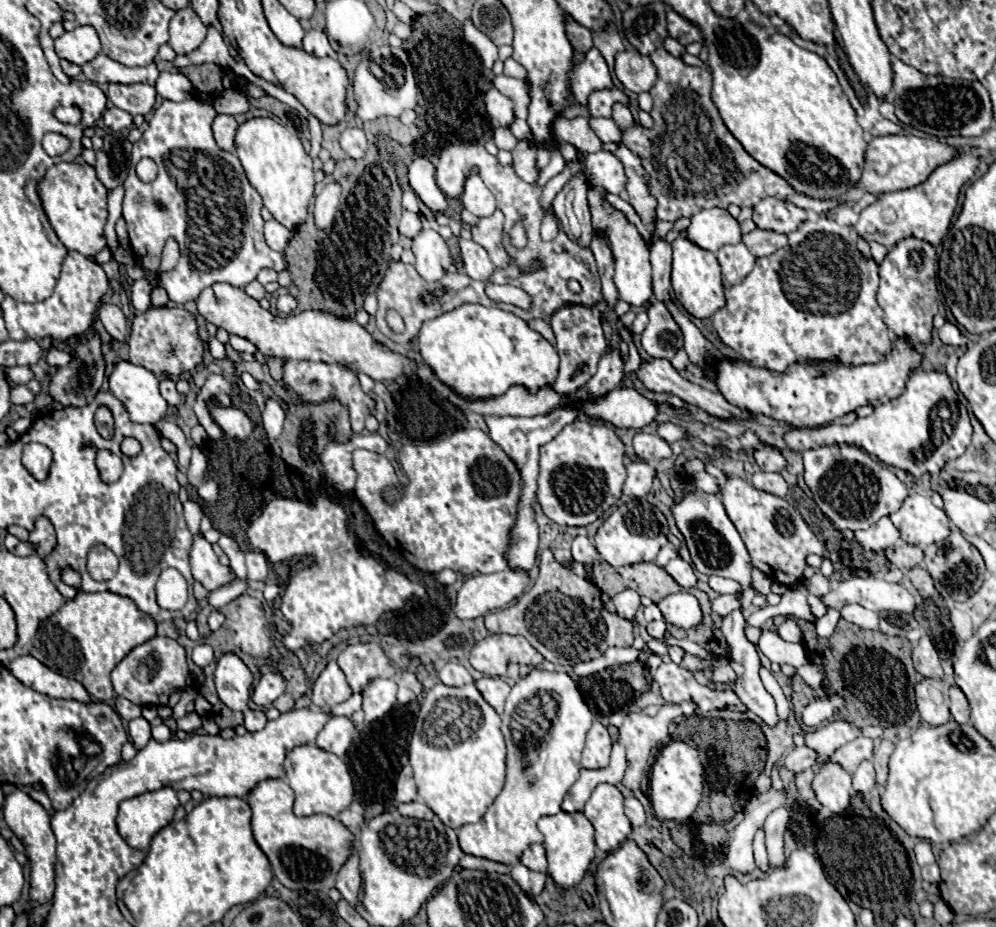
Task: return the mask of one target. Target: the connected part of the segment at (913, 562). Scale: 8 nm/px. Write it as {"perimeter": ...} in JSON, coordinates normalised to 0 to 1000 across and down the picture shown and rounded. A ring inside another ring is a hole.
{"perimeter":[[[906,586],[902,590],[890,592],[890,601],[892,601],[894,607],[898,607],[904,614],[916,614],[916,612],[920,612],[920,609],[926,607],[928,597],[922,590],[918,590],[918,588]]]}

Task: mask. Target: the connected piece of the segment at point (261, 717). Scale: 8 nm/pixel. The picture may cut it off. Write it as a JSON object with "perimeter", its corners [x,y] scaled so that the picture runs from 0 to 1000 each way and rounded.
{"perimeter":[[[247,765],[245,767],[245,776],[247,776],[245,784],[249,789],[261,789],[267,782],[267,778],[269,778],[263,765]]]}

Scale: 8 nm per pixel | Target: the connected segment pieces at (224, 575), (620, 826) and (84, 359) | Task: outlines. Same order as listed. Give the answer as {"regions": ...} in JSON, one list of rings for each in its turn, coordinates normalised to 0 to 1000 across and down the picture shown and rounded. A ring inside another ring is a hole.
{"regions":[[[[203,577],[195,579],[191,609],[193,609],[195,625],[199,629],[203,629],[205,635],[209,635],[209,638],[217,638],[217,635],[237,627],[237,618],[231,612],[221,609],[217,597],[213,594],[211,586]]],[[[604,845],[594,853],[586,879],[598,894],[600,916],[608,920],[618,916],[635,899],[633,886],[627,879],[627,860],[612,845]]],[[[94,361],[90,368],[80,368],[74,381],[74,387],[66,394],[60,396],[50,411],[50,426],[54,433],[60,433],[64,439],[80,439],[88,437],[92,428],[100,422],[100,415],[104,411],[104,387],[102,387],[102,372],[100,364]]]]}

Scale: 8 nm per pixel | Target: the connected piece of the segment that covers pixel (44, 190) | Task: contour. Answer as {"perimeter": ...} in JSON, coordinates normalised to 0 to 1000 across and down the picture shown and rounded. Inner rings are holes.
{"perimeter":[[[58,176],[52,178],[44,193],[40,195],[40,213],[44,228],[54,245],[58,258],[70,271],[78,271],[82,275],[96,275],[106,266],[104,258],[104,243],[108,236],[106,225],[106,210],[108,206],[98,195],[94,180],[78,178],[78,176]]]}

